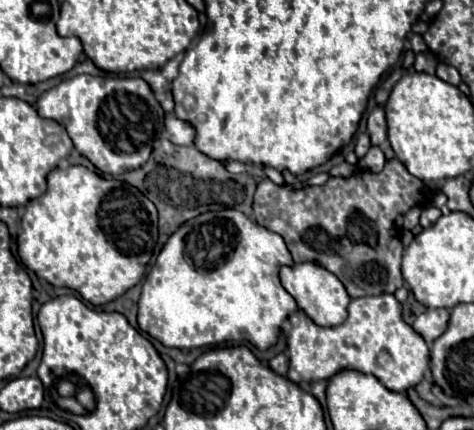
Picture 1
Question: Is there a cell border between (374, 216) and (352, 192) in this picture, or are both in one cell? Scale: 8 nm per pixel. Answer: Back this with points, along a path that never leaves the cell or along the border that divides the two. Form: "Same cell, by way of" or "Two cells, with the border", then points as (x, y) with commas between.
Same cell, by way of (363, 203)

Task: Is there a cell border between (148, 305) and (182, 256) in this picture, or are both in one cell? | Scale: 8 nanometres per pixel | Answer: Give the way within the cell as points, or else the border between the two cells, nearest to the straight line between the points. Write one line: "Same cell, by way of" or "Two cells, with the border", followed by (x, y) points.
Same cell, by way of (173, 281)

